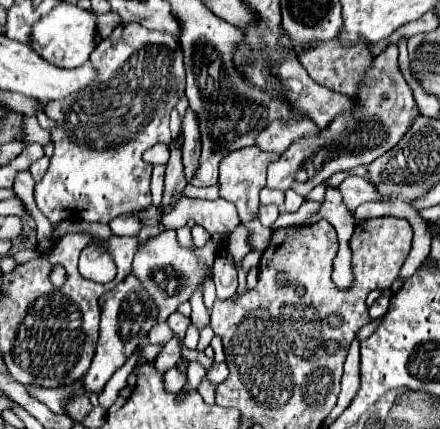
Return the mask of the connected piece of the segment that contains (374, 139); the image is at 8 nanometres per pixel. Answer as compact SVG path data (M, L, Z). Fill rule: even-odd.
M394 43L374 59L374 65L368 69L364 85L360 85L360 93L356 97L360 97L362 105L356 117L340 117L340 121L332 121L332 129L324 129L320 137L308 137L292 143L278 161L268 165L268 189L294 189L296 193L308 193L338 171L372 163L400 141L418 111L412 89L400 73L398 47Z

